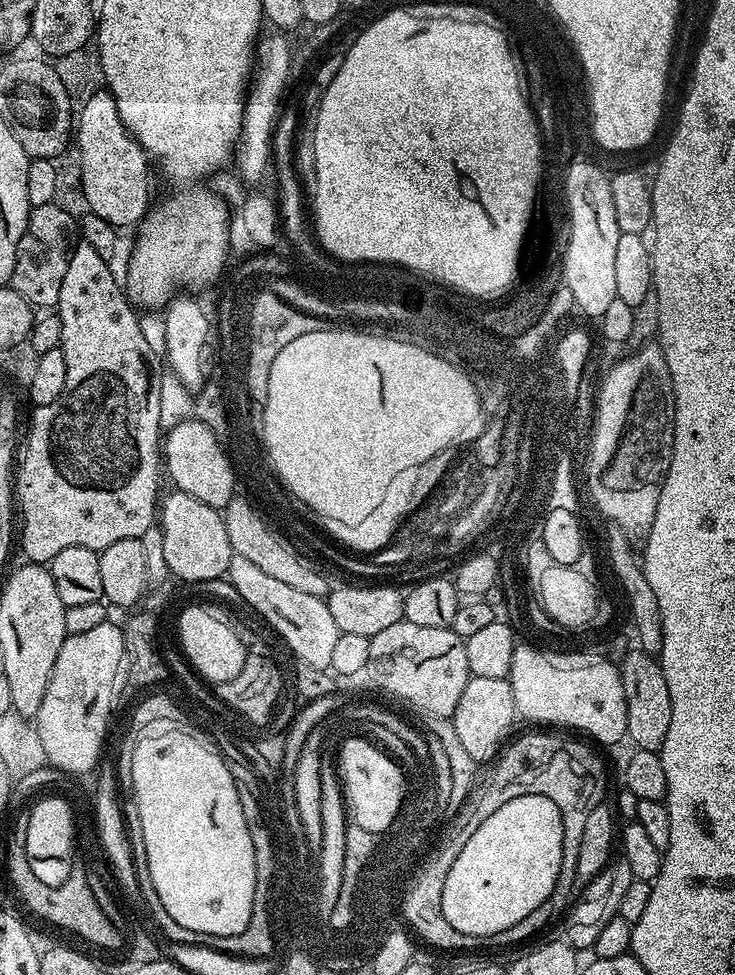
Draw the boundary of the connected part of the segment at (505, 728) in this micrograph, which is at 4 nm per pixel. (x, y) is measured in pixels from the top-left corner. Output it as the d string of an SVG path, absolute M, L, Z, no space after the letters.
M469 675L466 690L462 690L462 698L458 698L458 706L450 719L463 747L476 764L484 766L487 760L495 761L501 755L506 741L513 735L512 723L518 720L511 682L506 678Z

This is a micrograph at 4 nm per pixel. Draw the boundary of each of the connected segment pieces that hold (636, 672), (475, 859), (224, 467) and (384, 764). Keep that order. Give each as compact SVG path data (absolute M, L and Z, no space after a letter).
M631 650L623 653L618 667L622 686L626 690L626 722L628 723L627 739L636 743L635 747L641 752L659 752L662 742L666 742L666 730L670 730L670 686L666 686L666 678L660 669L660 661L653 653L643 650Z
M526 794L525 796L513 798L510 802L506 802L506 806L501 806L490 818L474 831L470 840L463 846L461 853L454 859L453 865L450 866L448 879L448 888L443 891L442 911L448 912L448 920L452 920L456 924L456 928L464 928L468 933L478 936L490 936L498 934L514 926L515 923L521 922L522 918L530 914L532 910L539 907L545 907L545 904L552 896L554 886L558 882L558 870L562 866L562 814L558 810L558 806L554 806L554 802L550 802L550 798L539 796L538 794Z
M193 418L171 429L162 444L162 458L167 475L169 472L177 491L190 494L217 510L227 508L235 496L237 488L233 461L214 430L202 421Z
M347 739L346 748L339 749L338 752L338 773L339 780L343 785L344 803L347 815L350 820L359 825L364 824L366 830L383 830L384 824L389 824L392 820L392 812L396 812L398 801L400 801L400 776L397 775L396 768L392 767L389 760L384 760L380 753L372 752L368 744L361 744L359 740Z

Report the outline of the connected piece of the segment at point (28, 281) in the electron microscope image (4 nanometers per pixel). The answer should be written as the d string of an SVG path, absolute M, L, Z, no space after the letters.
M60 202L38 206L29 211L26 230L18 242L10 287L22 294L22 298L26 298L26 302L30 302L33 309L52 310L57 307L58 294L62 294L66 266L70 266L70 254L74 247L72 232L74 236L74 216L72 220L71 214Z

